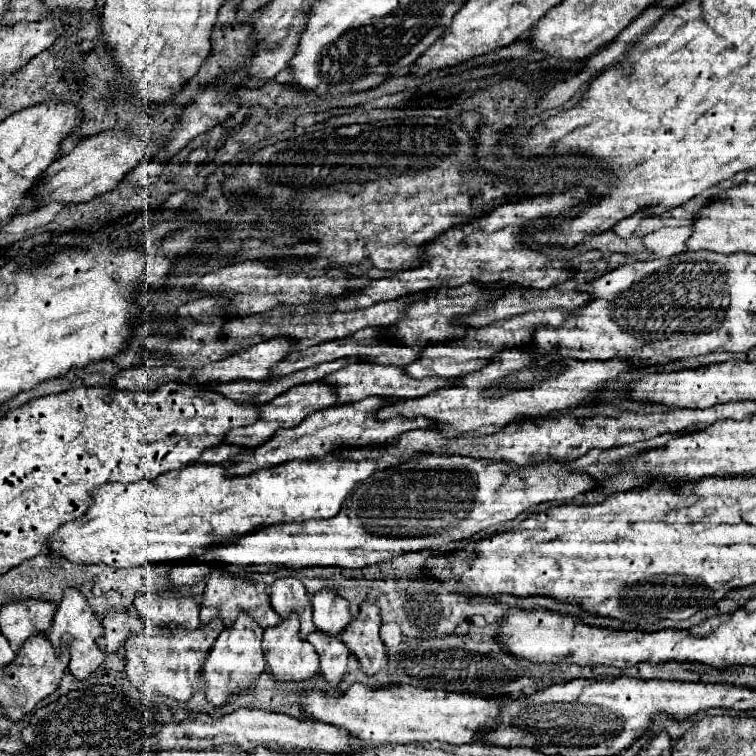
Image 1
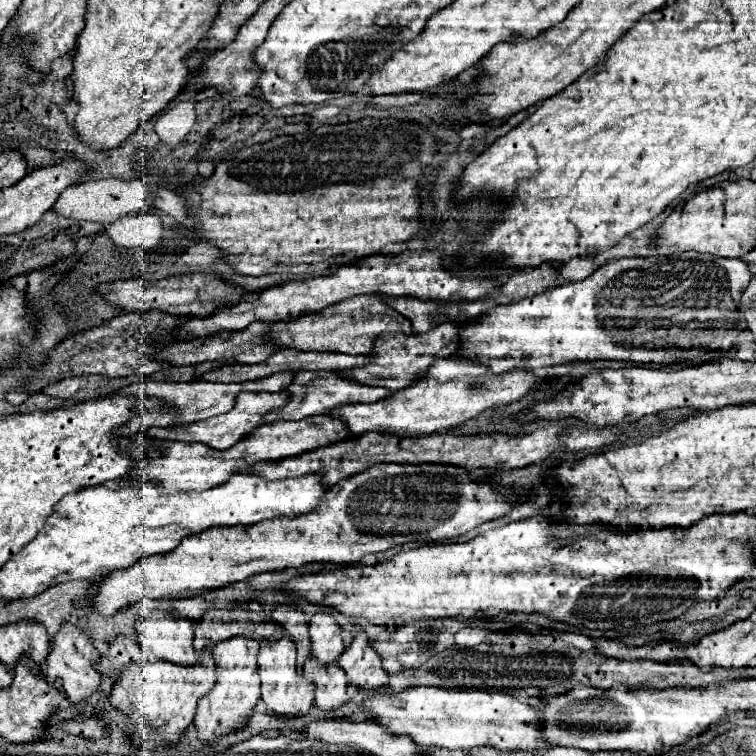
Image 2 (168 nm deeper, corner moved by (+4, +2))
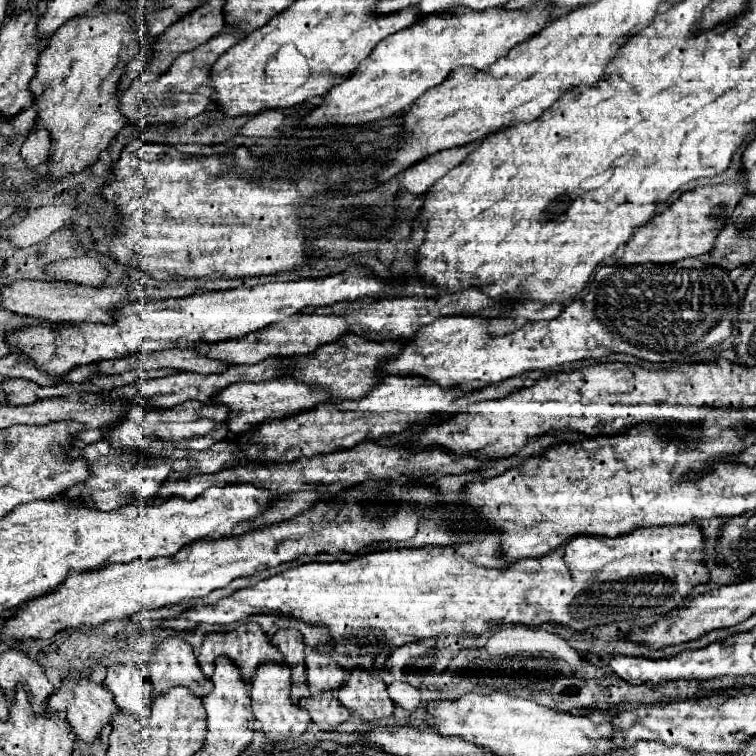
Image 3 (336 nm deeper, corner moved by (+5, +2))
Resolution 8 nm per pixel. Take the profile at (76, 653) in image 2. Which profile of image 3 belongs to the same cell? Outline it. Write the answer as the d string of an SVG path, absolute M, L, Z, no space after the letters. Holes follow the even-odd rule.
M71 670L69 676L61 682L61 686L47 698L47 710L65 714L65 720L71 724L75 734L81 740L91 742L103 732L105 724L111 722L111 716L117 712L117 706L105 684L97 684L91 678L83 678L79 672Z

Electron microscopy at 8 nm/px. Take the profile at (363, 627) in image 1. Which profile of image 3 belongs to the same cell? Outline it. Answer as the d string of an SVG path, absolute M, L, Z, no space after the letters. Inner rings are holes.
M365 668L349 670L349 680L337 688L337 698L345 708L355 710L363 722L375 722L389 716L395 708L379 674Z

